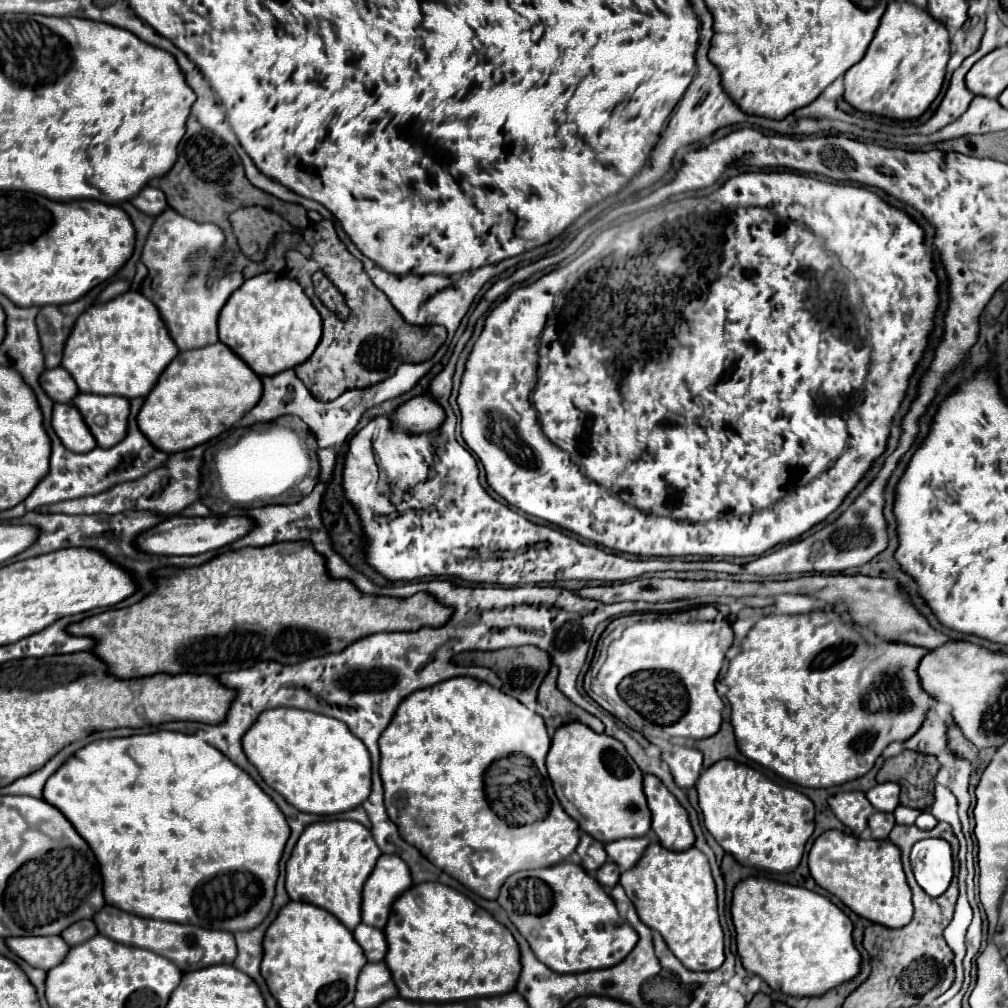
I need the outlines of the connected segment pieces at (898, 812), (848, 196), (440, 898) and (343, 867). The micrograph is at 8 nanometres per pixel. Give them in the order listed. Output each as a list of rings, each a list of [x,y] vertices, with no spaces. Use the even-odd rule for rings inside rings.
[[[899,806],[893,812],[896,823],[903,825],[912,825],[915,822],[915,818],[921,814],[921,810],[915,810],[915,808],[907,808],[907,806]]]
[[[776,169],[753,170],[729,178],[723,183],[721,175],[713,186],[669,196],[659,206],[619,216],[609,226],[603,226],[603,231],[598,235],[600,237],[595,235],[593,241],[591,238],[588,249],[586,248],[573,262],[571,262],[572,258],[567,258],[562,262],[563,268],[557,268],[549,274],[545,274],[545,272],[534,274],[529,278],[535,279],[533,284],[513,290],[491,314],[489,314],[489,308],[488,312],[477,321],[472,337],[461,352],[456,364],[449,402],[458,418],[456,439],[463,447],[468,450],[471,448],[479,456],[479,458],[475,456],[479,468],[479,481],[492,498],[506,504],[504,500],[501,500],[501,498],[505,498],[511,506],[523,510],[525,514],[537,516],[537,518],[551,522],[559,528],[575,532],[577,536],[591,540],[595,544],[601,544],[610,550],[619,550],[619,552],[627,552],[627,554],[635,554],[635,556],[641,556],[641,554],[686,556],[683,558],[685,561],[702,559],[718,561],[718,557],[702,556],[737,556],[739,554],[739,556],[748,557],[723,557],[722,559],[743,565],[753,561],[754,556],[765,554],[767,550],[770,550],[767,552],[770,553],[779,549],[777,544],[785,544],[795,538],[798,538],[797,540],[804,539],[825,525],[834,522],[865,490],[881,470],[886,458],[896,449],[901,435],[902,419],[908,413],[917,396],[921,375],[928,370],[931,360],[933,361],[935,349],[941,340],[941,335],[943,336],[944,316],[949,305],[948,279],[942,262],[938,261],[938,254],[933,254],[929,244],[925,244],[925,238],[927,243],[927,235],[928,238],[934,236],[935,229],[912,206],[906,205],[892,196],[886,196],[885,202],[883,200],[884,193],[880,189],[873,189],[874,192],[871,192],[865,186],[861,188],[861,186],[849,186],[849,184],[821,182],[811,175],[788,170],[776,171]],[[819,236],[823,236],[829,252],[839,256],[841,264],[857,280],[843,266],[839,266],[837,260],[831,262],[829,252],[825,248],[819,252],[815,248],[811,248],[811,244],[823,244]],[[571,272],[583,272],[583,274],[579,274],[579,278],[573,286],[566,288],[567,276]],[[865,308],[869,310],[869,330],[865,328],[865,318],[867,318]],[[863,378],[865,378],[865,400],[855,408],[849,422],[845,422],[845,418],[849,414],[847,398],[853,398],[863,392]]]
[[[421,882],[413,884],[413,890],[405,890],[405,894],[393,902],[393,914],[389,914],[383,934],[387,940],[385,964],[397,982],[399,996],[405,1000],[457,1002],[481,996],[499,996],[515,990],[521,974],[519,946],[511,932],[471,898],[439,882]]]
[[[325,820],[309,824],[287,860],[285,888],[291,900],[315,904],[335,914],[349,930],[361,922],[361,890],[381,856],[371,832],[355,820]]]

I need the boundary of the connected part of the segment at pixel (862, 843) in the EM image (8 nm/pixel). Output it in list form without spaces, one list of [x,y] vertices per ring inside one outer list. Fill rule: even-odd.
[[[839,830],[823,832],[809,852],[809,870],[821,888],[873,924],[903,928],[913,918],[911,890],[901,866],[901,852],[889,840],[861,840]]]

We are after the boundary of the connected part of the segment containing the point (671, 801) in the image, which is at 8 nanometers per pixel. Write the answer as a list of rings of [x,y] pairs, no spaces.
[[[643,774],[643,790],[653,814],[653,832],[661,846],[683,852],[693,846],[695,834],[687,810],[675,800],[669,788],[653,774]]]

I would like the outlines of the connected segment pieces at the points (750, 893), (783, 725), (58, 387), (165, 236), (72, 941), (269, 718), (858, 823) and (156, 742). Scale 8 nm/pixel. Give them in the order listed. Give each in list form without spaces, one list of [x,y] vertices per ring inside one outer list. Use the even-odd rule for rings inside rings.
[[[749,876],[733,890],[731,920],[737,934],[737,952],[745,970],[761,976],[773,990],[781,990],[789,996],[821,996],[859,972],[861,956],[853,946],[851,920],[829,898],[807,888],[771,880],[767,876]]]
[[[813,610],[807,614],[771,614],[763,616],[747,634],[747,638],[741,644],[741,652],[731,660],[727,676],[723,678],[723,684],[729,688],[727,700],[731,704],[731,724],[735,728],[737,744],[739,750],[751,758],[753,762],[773,770],[781,778],[795,782],[805,788],[831,788],[831,786],[841,786],[849,780],[857,780],[865,776],[875,760],[881,756],[881,752],[891,744],[891,742],[905,742],[905,738],[911,738],[919,728],[921,722],[925,722],[929,706],[933,702],[931,694],[925,694],[919,674],[917,674],[917,662],[929,654],[927,648],[921,646],[905,646],[901,642],[891,644],[891,642],[881,642],[873,640],[869,642],[861,632],[853,630],[837,610]]]
[[[61,366],[57,370],[41,372],[41,388],[49,394],[53,402],[71,402],[79,392],[71,374],[65,372]]]
[[[167,208],[161,216],[155,218],[153,228],[147,236],[143,254],[141,254],[141,262],[147,266],[149,274],[145,276],[145,280],[141,282],[141,294],[145,294],[145,298],[149,298],[157,308],[159,314],[169,330],[169,336],[173,338],[173,342],[177,344],[177,348],[181,352],[185,350],[195,350],[201,346],[209,346],[217,342],[217,316],[221,312],[221,308],[225,306],[227,298],[243,284],[243,274],[241,272],[233,272],[233,274],[225,274],[221,278],[217,278],[211,286],[207,284],[207,276],[215,266],[215,260],[219,258],[219,250],[223,246],[223,232],[219,226],[215,224],[199,224],[187,216],[177,214],[173,208]]]
[[[81,920],[81,922],[75,922],[73,926],[69,926],[69,930],[65,930],[65,934],[61,934],[61,938],[69,944],[69,946],[75,946],[75,944],[81,944],[81,942],[87,942],[89,938],[93,938],[97,934],[97,926],[93,920]]]
[[[271,708],[241,740],[247,760],[289,804],[311,814],[339,814],[361,806],[371,792],[371,758],[365,744],[339,720],[299,708]]]
[[[839,792],[829,798],[829,806],[835,816],[857,836],[867,828],[867,820],[875,812],[875,808],[865,798],[865,792]]]
[[[151,732],[141,736],[129,736],[129,738],[105,738],[95,740],[69,758],[65,766],[59,766],[57,774],[49,778],[43,790],[43,800],[51,806],[59,808],[67,820],[73,824],[73,828],[79,830],[79,836],[85,838],[85,842],[91,846],[99,868],[103,876],[103,892],[105,902],[111,906],[117,906],[119,910],[129,910],[131,914],[141,914],[143,918],[165,918],[169,922],[193,922],[193,926],[205,926],[211,930],[227,930],[227,932],[239,932],[239,930],[251,930],[253,926],[259,926],[267,912],[271,910],[271,902],[275,896],[275,882],[279,874],[279,860],[285,848],[285,842],[289,838],[289,826],[283,816],[283,812],[277,808],[277,804],[251,780],[249,774],[245,774],[237,764],[229,762],[225,754],[215,750],[213,746],[207,746],[207,742],[201,742],[199,736],[189,736],[181,732]]]

